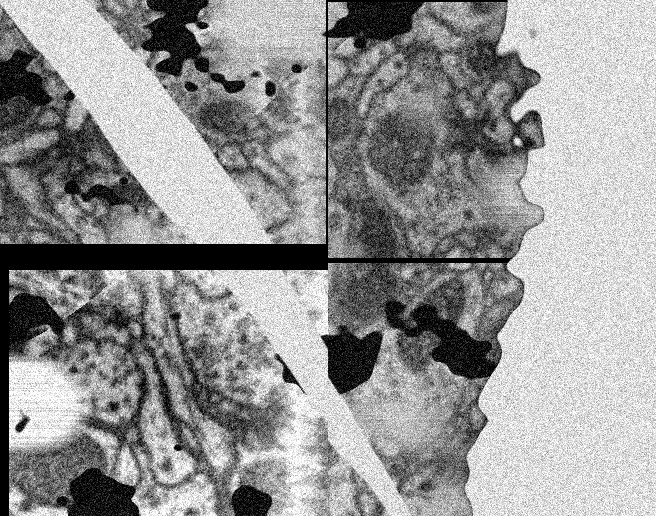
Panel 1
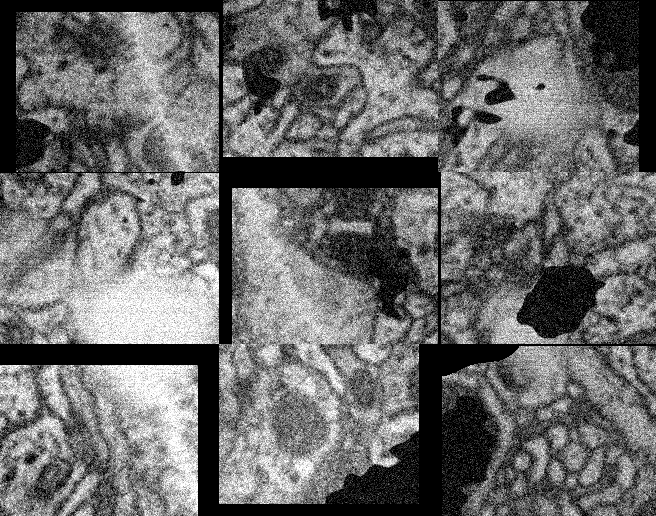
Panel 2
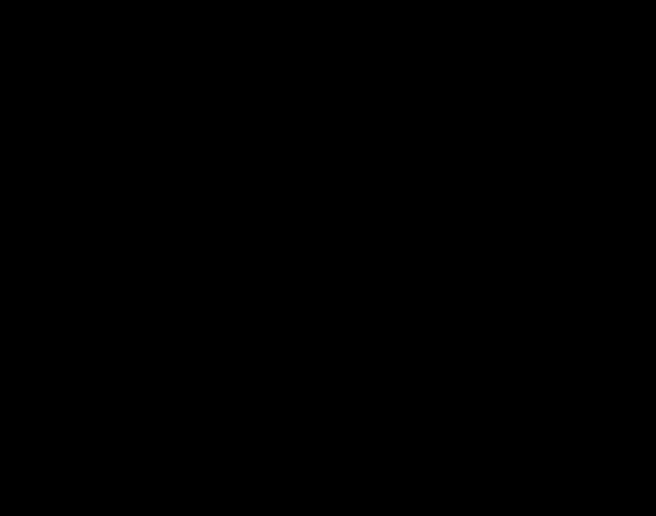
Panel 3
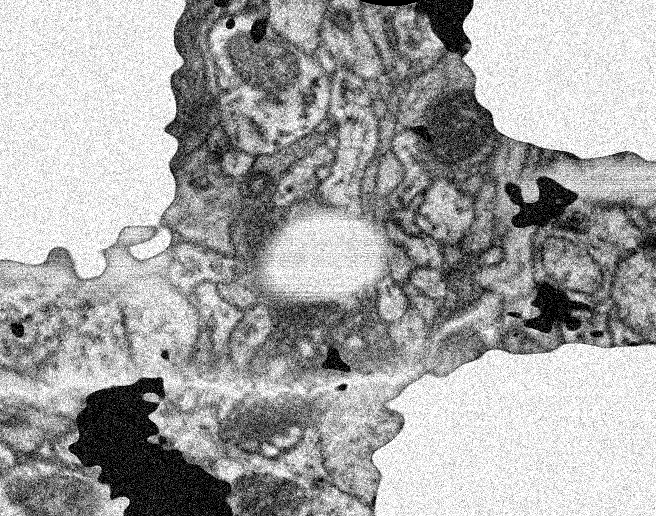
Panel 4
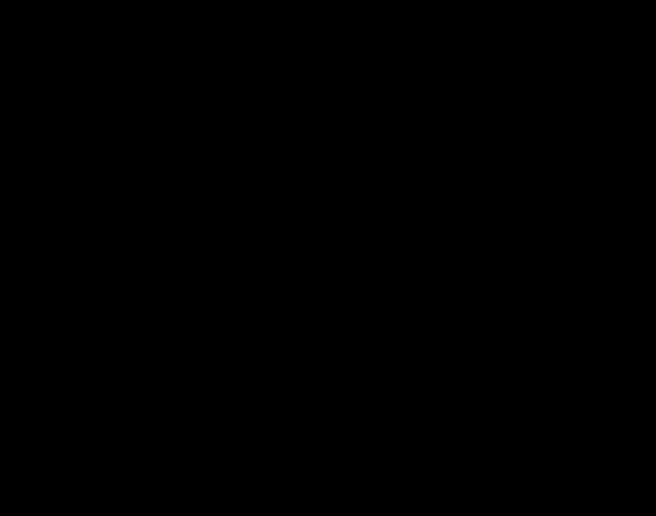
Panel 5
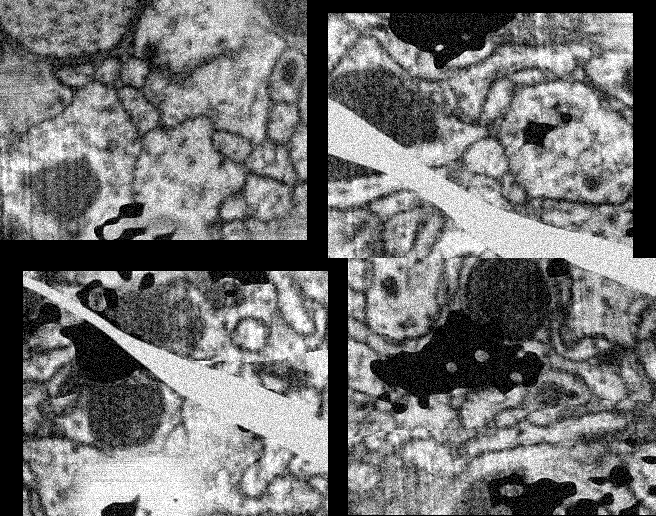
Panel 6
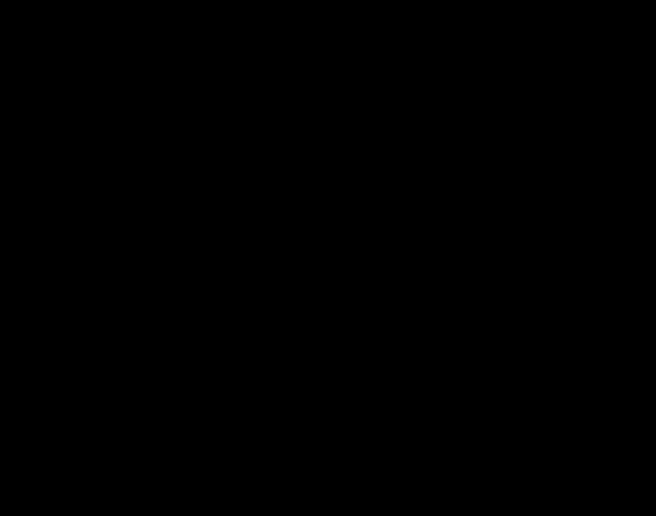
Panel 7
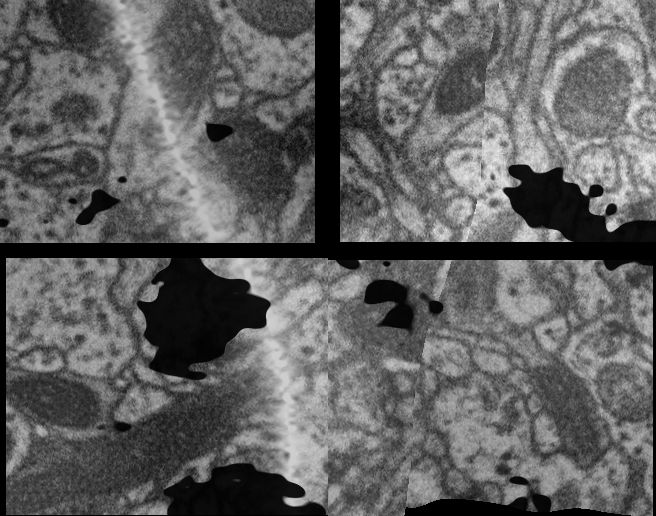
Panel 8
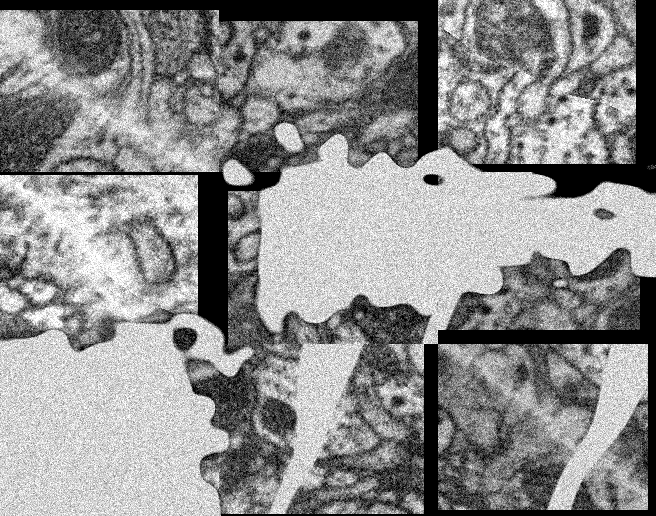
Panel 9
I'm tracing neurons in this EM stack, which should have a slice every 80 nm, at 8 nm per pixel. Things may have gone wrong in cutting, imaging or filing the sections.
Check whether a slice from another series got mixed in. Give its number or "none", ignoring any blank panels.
6

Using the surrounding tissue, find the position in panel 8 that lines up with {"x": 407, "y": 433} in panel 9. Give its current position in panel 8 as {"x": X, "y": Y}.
{"x": 259, "y": 355}

